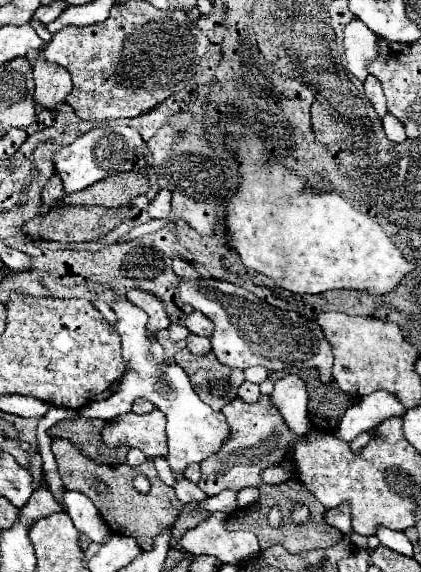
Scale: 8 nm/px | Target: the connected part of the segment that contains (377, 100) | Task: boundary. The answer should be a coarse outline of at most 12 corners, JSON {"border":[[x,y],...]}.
{"border":[[373,76],[363,82],[377,118],[387,114],[381,84]]}

